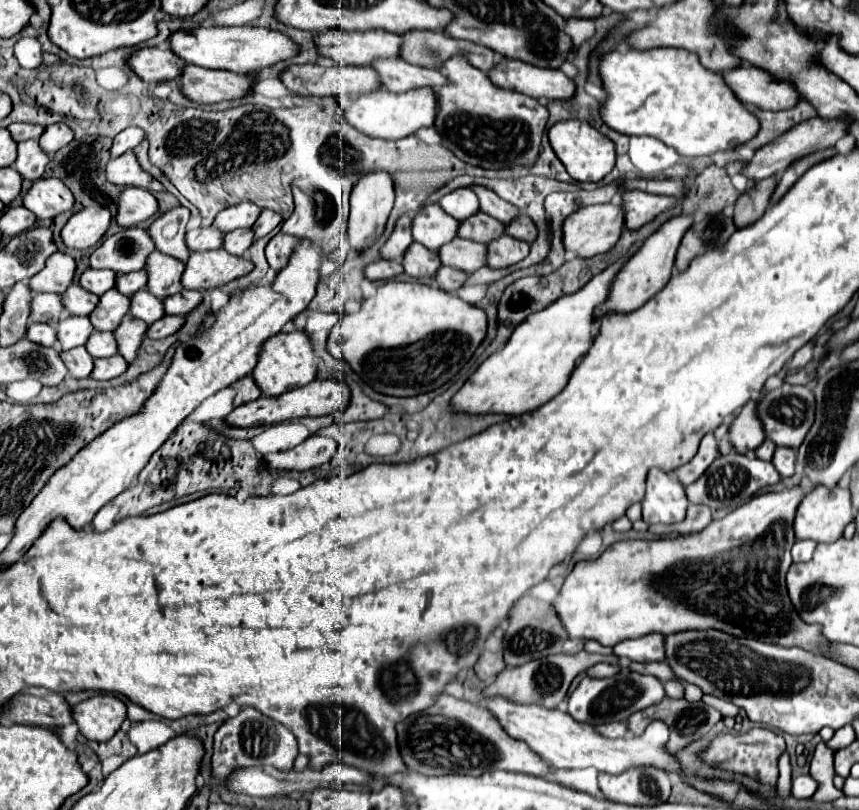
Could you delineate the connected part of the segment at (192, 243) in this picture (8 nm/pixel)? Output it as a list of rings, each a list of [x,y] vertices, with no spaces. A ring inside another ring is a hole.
[[[198,227],[186,233],[186,245],[194,251],[208,251],[208,249],[220,249],[222,247],[222,233],[216,227]]]

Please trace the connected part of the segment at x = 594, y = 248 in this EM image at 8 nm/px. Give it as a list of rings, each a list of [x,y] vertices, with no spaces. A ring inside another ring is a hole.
[[[618,205],[582,207],[566,217],[562,245],[582,259],[610,251],[624,229],[624,211]]]

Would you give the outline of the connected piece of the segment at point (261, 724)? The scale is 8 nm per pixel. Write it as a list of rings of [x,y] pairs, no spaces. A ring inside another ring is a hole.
[[[242,707],[242,711],[224,721],[214,733],[214,755],[212,755],[212,775],[222,781],[234,767],[250,765],[272,765],[278,769],[290,769],[294,757],[298,755],[296,737],[274,719],[264,717],[254,707]]]

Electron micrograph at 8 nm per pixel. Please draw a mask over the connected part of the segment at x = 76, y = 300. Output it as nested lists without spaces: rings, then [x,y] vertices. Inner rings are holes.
[[[70,285],[62,295],[62,305],[70,315],[88,315],[98,303],[98,295],[84,291],[80,285]]]

